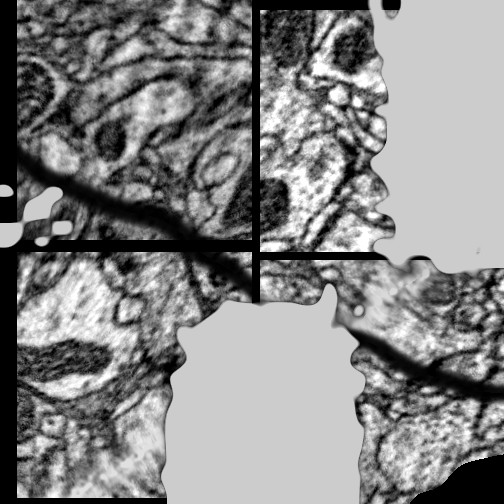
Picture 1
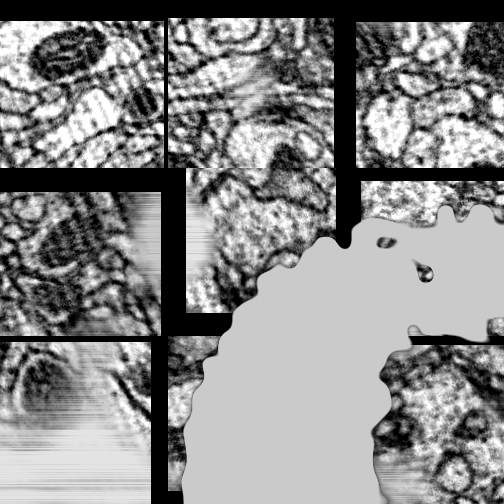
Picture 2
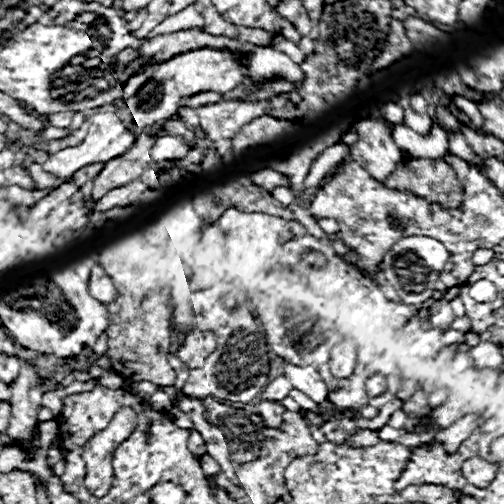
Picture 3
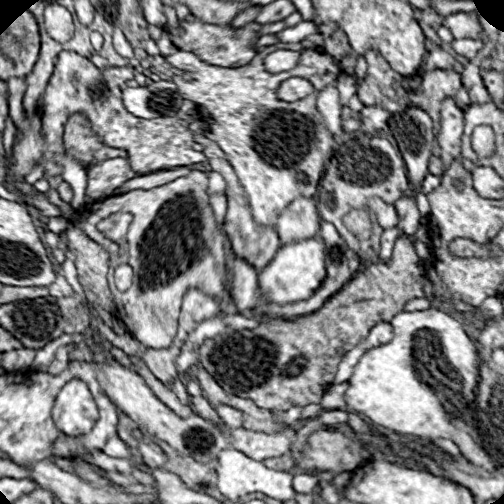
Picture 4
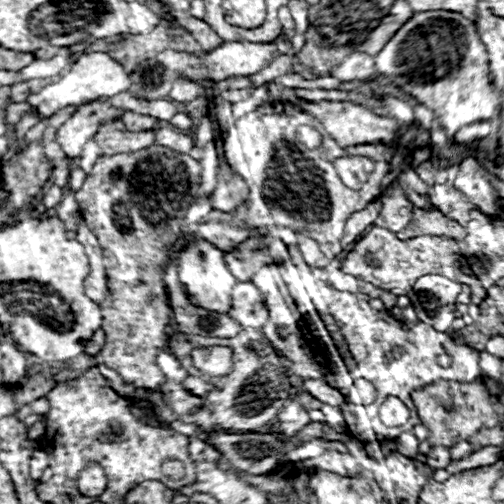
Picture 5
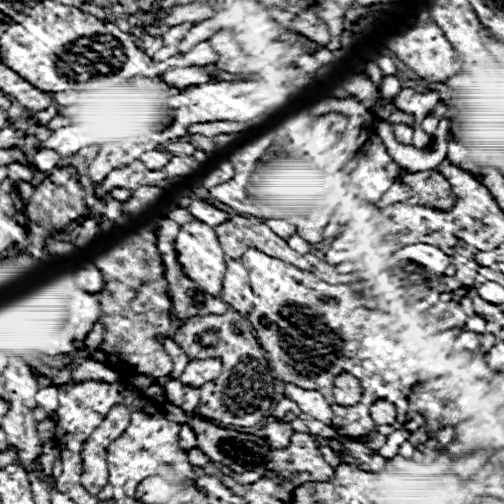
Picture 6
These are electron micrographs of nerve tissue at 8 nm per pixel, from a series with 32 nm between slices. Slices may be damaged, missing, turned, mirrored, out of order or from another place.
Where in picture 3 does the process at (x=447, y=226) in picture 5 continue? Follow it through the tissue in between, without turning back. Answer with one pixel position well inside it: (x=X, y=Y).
(x=436, y=183)

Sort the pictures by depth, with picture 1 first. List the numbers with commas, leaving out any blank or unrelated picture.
1, 3, 6, 4, 2, 5

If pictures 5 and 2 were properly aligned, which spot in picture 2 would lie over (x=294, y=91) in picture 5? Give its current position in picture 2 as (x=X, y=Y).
(x=293, y=97)

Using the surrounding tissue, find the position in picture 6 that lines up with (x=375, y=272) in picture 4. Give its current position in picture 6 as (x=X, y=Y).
(x=159, y=321)

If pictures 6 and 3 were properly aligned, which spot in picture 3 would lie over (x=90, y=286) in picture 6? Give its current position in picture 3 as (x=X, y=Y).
(x=102, y=294)

